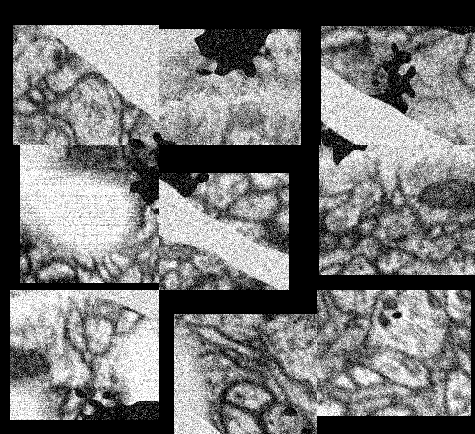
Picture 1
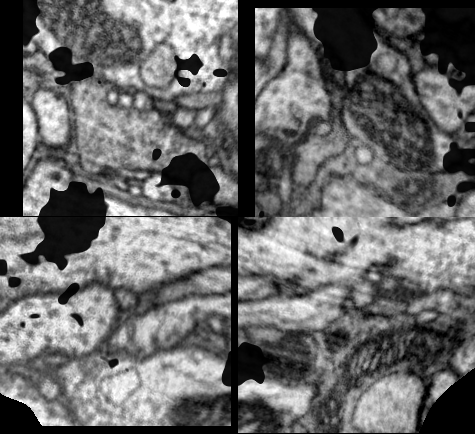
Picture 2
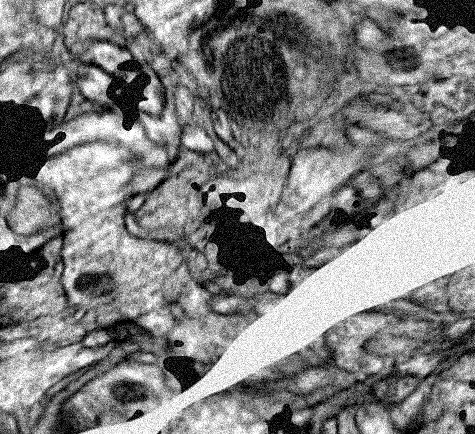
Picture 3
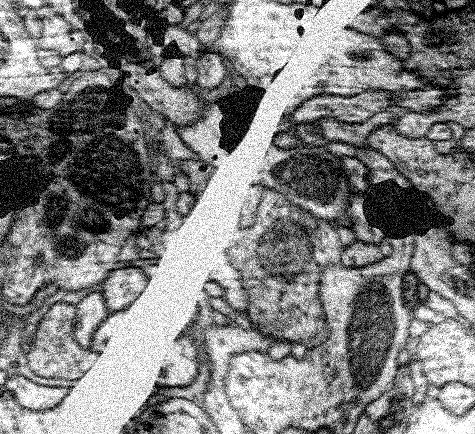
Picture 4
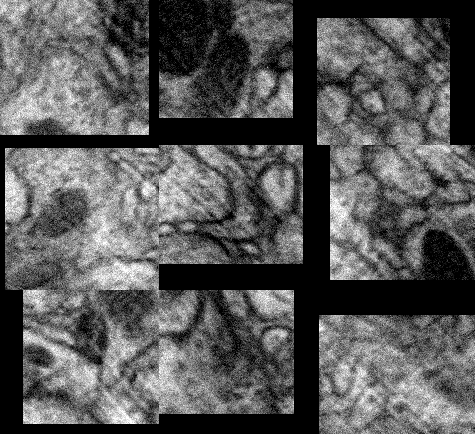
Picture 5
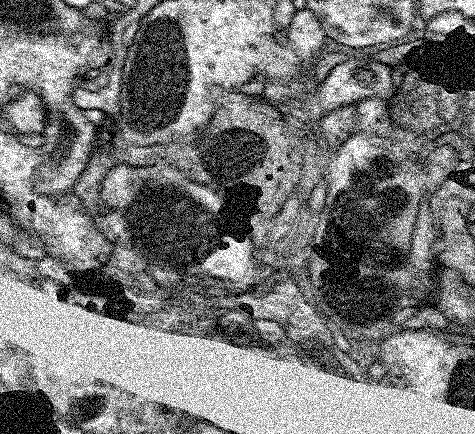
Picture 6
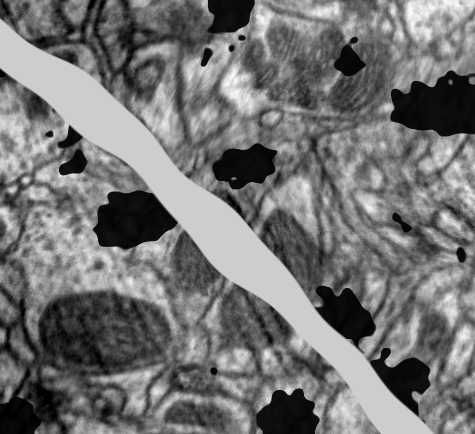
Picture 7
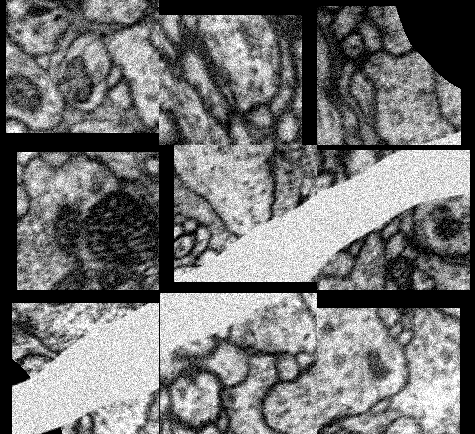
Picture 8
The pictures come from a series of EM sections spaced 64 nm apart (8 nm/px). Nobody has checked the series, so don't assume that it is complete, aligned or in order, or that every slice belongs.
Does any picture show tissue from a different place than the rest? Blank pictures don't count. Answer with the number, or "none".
2

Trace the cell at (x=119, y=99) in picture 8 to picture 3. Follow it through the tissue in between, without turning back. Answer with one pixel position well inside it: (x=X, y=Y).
(x=335, y=140)

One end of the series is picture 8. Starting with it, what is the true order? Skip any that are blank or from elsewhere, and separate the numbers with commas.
8, 3, 1, 5, 4, 6, 7

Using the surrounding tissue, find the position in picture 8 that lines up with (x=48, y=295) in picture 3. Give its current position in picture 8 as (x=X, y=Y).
(x=418, y=388)

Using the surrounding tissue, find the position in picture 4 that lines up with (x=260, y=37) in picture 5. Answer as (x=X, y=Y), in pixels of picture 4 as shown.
(x=29, y=126)

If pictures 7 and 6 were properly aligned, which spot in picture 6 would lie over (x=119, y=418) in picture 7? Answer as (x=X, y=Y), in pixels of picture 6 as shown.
(x=74, y=87)

